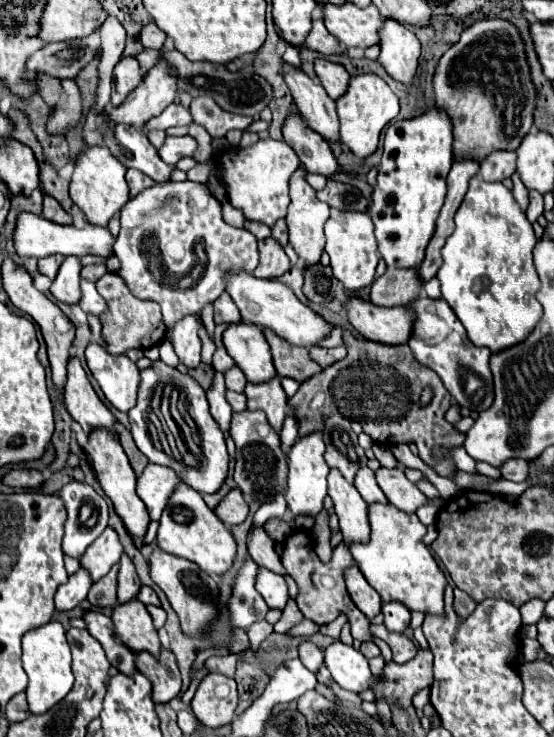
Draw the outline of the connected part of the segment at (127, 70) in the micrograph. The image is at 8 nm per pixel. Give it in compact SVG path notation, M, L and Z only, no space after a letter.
M122 57L120 63L114 69L114 89L112 89L112 105L120 105L126 95L136 89L136 85L142 81L140 65L134 57Z

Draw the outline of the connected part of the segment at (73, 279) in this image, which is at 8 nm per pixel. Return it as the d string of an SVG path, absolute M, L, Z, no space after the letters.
M64 259L54 283L50 285L50 293L66 303L66 305L78 305L82 295L80 295L80 259Z

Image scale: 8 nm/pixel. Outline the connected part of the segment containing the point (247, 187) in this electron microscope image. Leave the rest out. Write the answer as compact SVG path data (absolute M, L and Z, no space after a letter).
M260 139L252 147L228 147L216 155L216 165L220 167L222 181L226 185L228 203L244 213L250 221L260 221L268 227L282 217L286 217L286 209L290 203L288 183L292 173L300 167L298 155L284 141Z

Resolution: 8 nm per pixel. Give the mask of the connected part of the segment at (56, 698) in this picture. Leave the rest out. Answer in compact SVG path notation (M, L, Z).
M50 621L46 627L32 629L30 633L22 637L22 665L30 679L26 687L26 699L28 699L30 713L42 715L68 695L74 683L72 655L70 655L70 647L68 647L68 641L66 641L66 635L60 623Z

